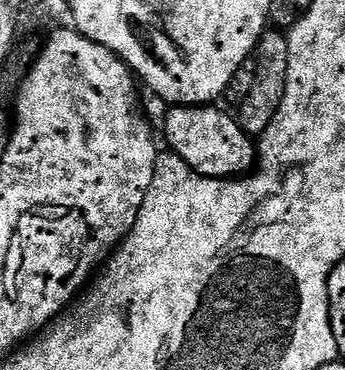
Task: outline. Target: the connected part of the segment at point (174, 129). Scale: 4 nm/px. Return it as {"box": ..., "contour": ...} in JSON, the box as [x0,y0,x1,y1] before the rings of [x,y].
{"box":[165,106,255,180],"contour":[[[173,106],[168,109],[169,113],[165,116],[165,140],[169,143],[168,151],[172,155],[178,156],[182,162],[189,167],[190,172],[198,172],[200,176],[206,176],[212,180],[232,180],[234,178],[240,178],[250,171],[250,168],[255,162],[255,144],[254,141],[237,125],[236,119],[232,115],[229,116],[225,112],[220,112],[217,106]]]}

